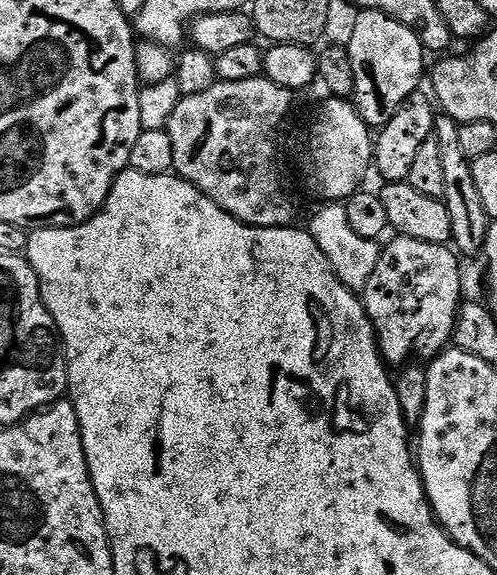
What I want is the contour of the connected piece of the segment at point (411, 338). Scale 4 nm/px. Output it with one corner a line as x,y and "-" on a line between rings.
393,237
389,244
386,242
382,246
379,265
375,265
371,281
367,281
363,302
365,314
369,316
373,331
377,335
377,350
381,352
382,360
386,364
408,364
416,351
422,351
428,357
436,357
450,346
453,326
457,324
457,313
463,302
461,271
457,268
456,258
458,256
443,243

